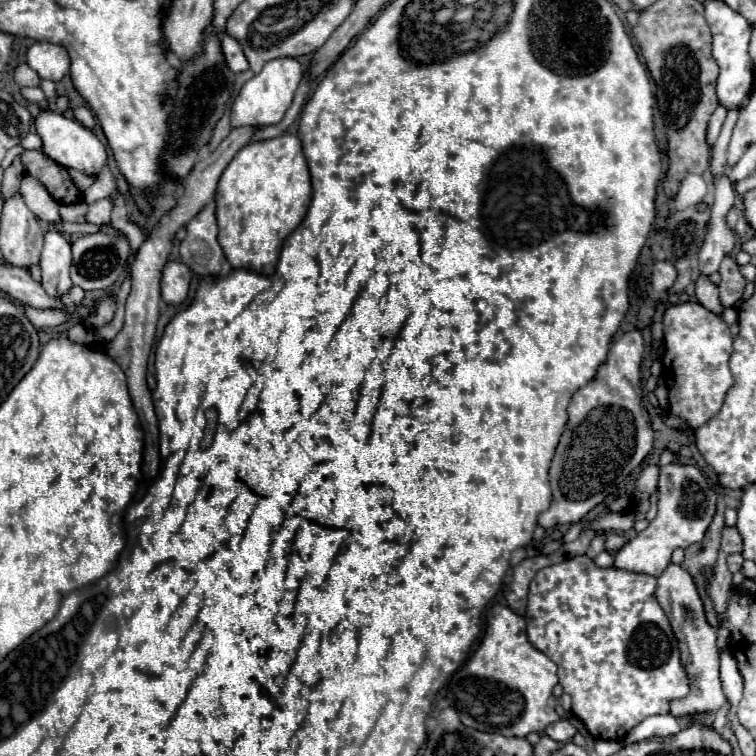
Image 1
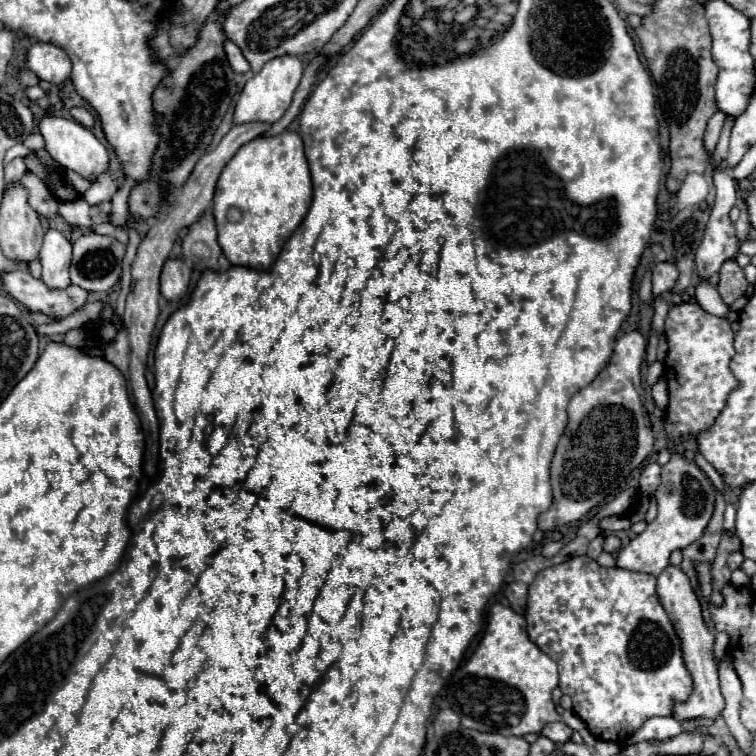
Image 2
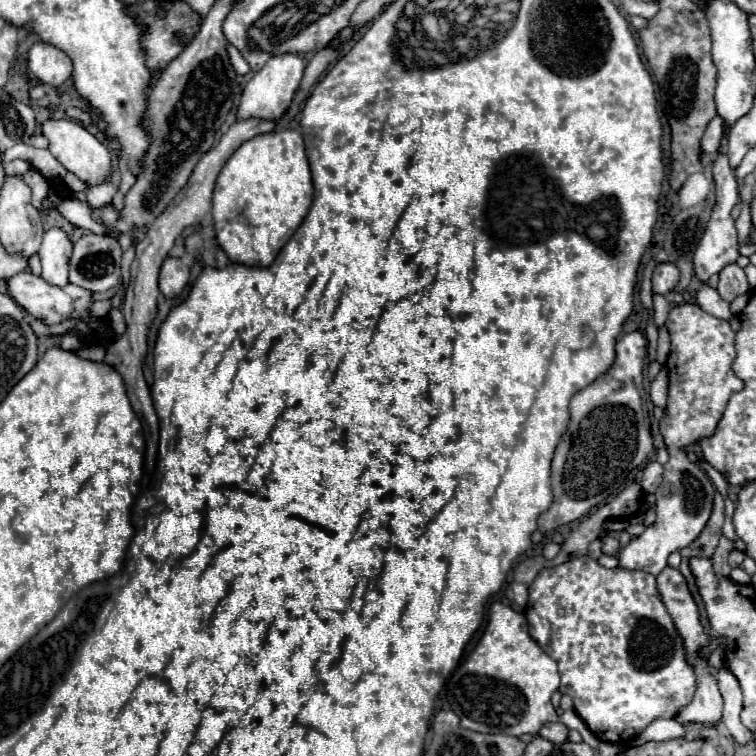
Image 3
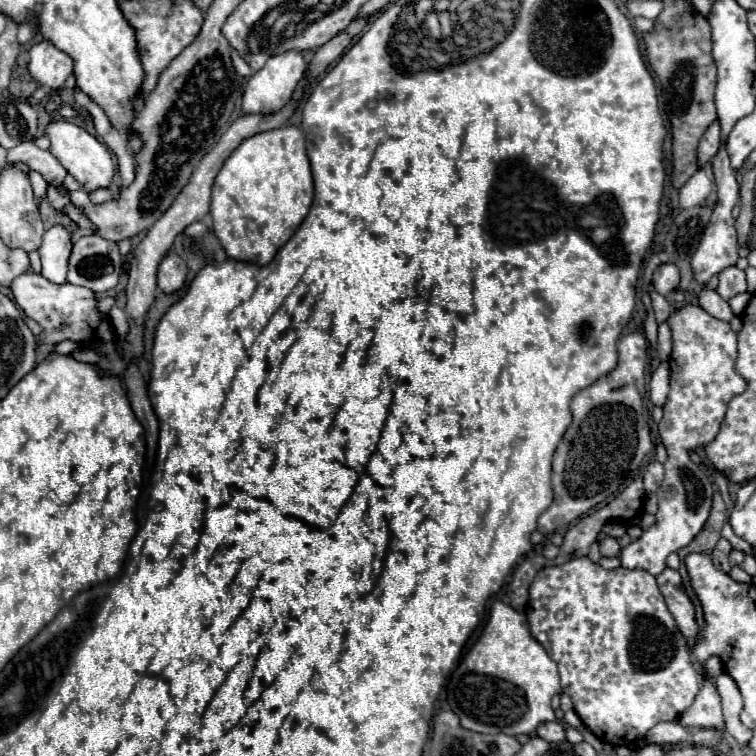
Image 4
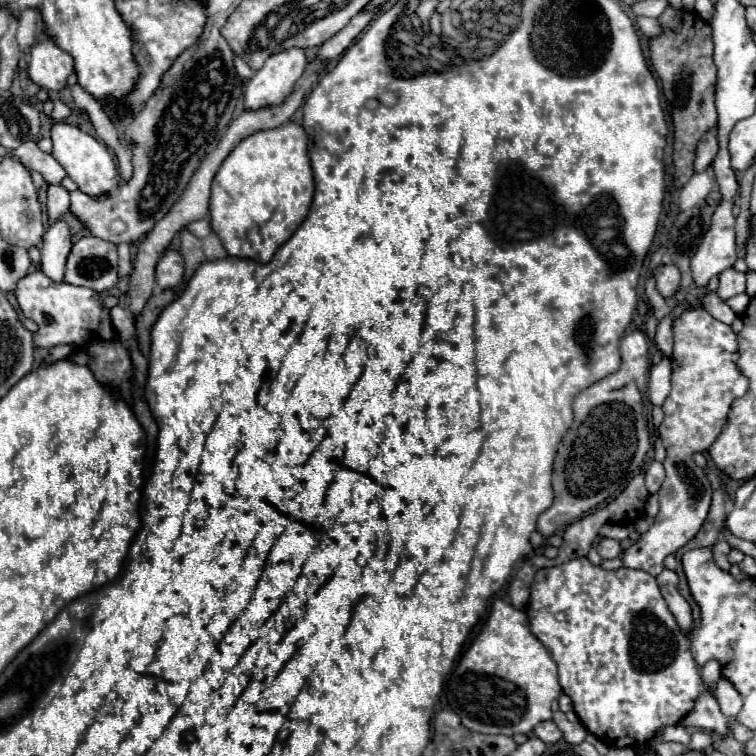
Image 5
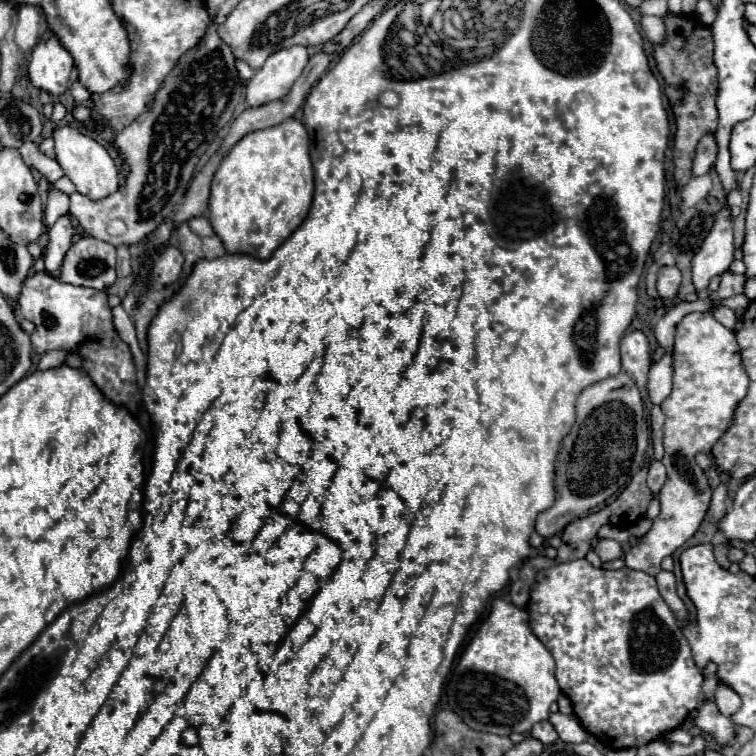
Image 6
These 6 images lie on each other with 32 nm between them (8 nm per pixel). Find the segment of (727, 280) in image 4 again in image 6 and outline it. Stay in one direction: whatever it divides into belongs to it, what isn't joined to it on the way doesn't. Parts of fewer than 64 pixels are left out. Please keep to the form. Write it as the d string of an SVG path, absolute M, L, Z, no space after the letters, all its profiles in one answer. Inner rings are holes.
M724 272L722 274L722 282L720 282L720 288L718 288L718 298L732 298L736 294L742 294L744 292L744 276L738 276L738 274L730 274L730 272Z

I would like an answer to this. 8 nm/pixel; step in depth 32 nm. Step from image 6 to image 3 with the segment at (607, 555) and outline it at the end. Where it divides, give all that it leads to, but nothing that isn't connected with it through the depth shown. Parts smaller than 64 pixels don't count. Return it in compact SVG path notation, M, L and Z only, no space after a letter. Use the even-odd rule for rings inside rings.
M606 534L602 536L602 552L608 554L608 556L616 556L620 552L620 542L616 536L612 534Z

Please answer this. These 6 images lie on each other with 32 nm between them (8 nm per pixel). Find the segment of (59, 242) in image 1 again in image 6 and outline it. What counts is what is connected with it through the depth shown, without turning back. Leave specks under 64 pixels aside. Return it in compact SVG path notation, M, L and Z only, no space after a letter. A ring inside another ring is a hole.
M70 214L60 216L48 234L50 234L50 244L46 248L46 272L56 278L60 274L60 264L64 260L64 254L72 244L74 228L70 222Z

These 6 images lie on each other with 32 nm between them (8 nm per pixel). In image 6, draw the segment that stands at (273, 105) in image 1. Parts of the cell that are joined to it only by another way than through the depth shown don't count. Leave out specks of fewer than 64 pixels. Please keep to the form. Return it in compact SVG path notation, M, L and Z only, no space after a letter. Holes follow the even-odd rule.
M290 46L282 48L268 56L266 64L256 70L254 78L248 82L246 100L250 106L260 106L280 96L286 96L308 64L308 48L306 46Z

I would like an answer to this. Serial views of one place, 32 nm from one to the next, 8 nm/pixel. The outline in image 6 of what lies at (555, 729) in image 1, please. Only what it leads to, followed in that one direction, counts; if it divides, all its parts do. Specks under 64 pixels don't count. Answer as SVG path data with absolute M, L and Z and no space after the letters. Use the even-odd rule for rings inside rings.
M548 720L534 724L532 730L530 730L530 736L536 738L536 740L540 740L542 744L552 744L552 742L558 740L558 734L556 734L554 726L552 726Z

